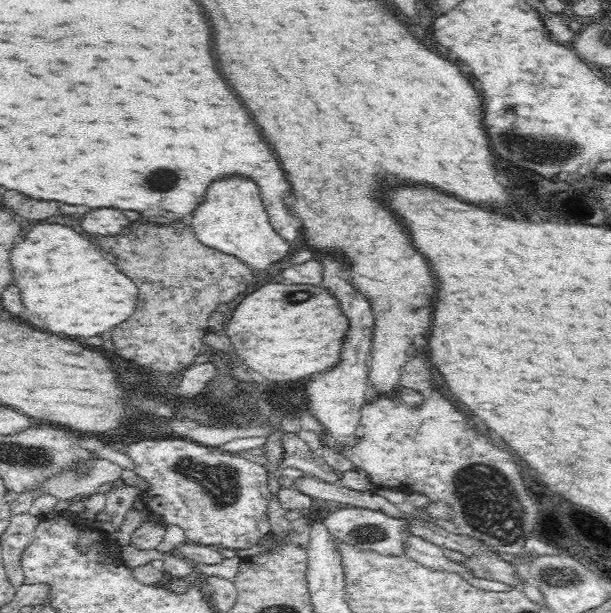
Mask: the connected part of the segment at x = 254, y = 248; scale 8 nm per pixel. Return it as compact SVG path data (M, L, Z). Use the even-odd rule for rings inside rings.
M218 180L216 184L212 184L212 188L208 188L208 196L204 204L200 204L202 208L196 208L196 212L189 217L192 220L187 222L192 222L190 226L200 244L236 256L248 268L266 270L274 262L288 256L291 243L280 236L269 223L261 199L258 198L256 188L252 188L248 180Z

